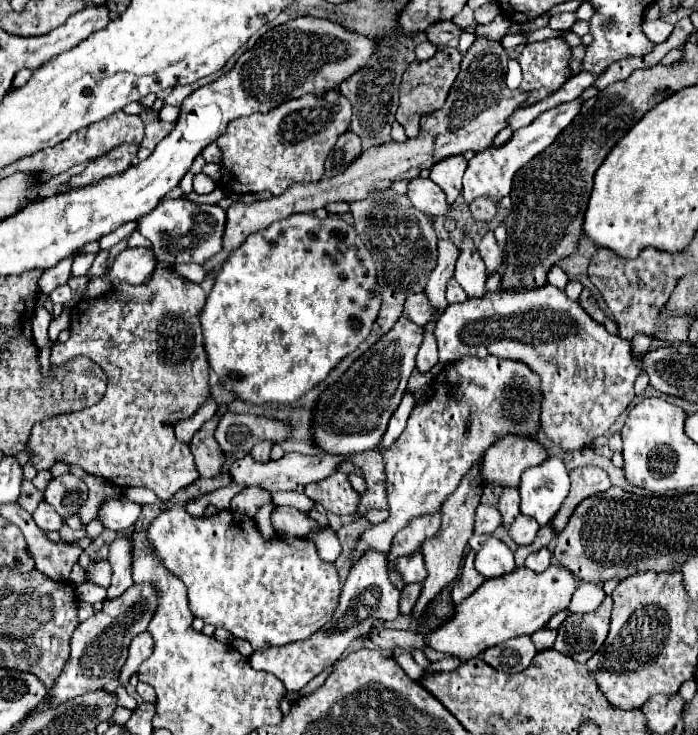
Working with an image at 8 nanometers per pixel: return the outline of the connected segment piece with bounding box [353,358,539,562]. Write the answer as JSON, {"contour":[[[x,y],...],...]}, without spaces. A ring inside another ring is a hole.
{"contour":[[[463,358],[463,362],[455,362],[455,366],[445,366],[445,370],[433,380],[429,400],[415,406],[407,428],[397,438],[397,442],[383,452],[385,468],[387,468],[387,498],[391,506],[391,514],[385,522],[371,526],[357,544],[357,550],[353,552],[355,562],[363,556],[367,548],[375,548],[381,554],[389,554],[391,540],[395,532],[399,532],[411,518],[419,514],[431,514],[433,510],[441,510],[443,500],[459,486],[461,478],[467,474],[467,470],[485,454],[485,450],[495,444],[503,434],[523,434],[533,438],[539,430],[539,378],[527,370],[521,362],[501,360],[501,358]]]}

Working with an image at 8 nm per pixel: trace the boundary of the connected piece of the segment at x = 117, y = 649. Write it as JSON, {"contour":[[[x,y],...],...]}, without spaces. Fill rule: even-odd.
{"contour":[[[131,586],[121,598],[103,602],[103,610],[87,618],[77,626],[71,636],[71,654],[65,662],[61,674],[47,694],[49,706],[65,704],[85,692],[101,690],[109,680],[119,676],[121,666],[127,660],[127,648],[133,636],[147,630],[151,614],[155,612],[155,590],[151,586]]]}

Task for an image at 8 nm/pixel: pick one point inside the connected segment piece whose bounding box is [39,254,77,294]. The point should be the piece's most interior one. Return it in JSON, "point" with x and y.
{"point":[59,274]}

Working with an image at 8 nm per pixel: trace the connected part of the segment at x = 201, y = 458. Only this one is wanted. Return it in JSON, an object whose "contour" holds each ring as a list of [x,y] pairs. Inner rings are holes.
{"contour":[[[215,414],[211,420],[207,420],[201,430],[193,436],[193,440],[189,442],[191,452],[195,456],[195,464],[197,470],[203,478],[215,478],[221,474],[223,462],[225,462],[225,454],[221,450],[221,446],[217,444],[217,440],[213,438],[213,430],[219,424],[219,416]]]}

